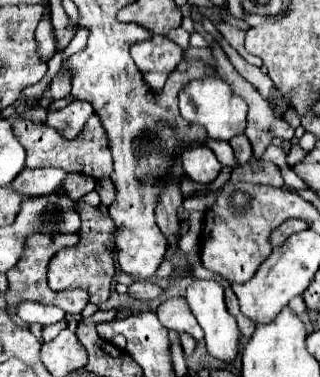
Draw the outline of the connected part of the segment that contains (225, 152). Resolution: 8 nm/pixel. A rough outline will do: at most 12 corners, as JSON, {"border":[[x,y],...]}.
{"border":[[206,138],[210,146],[224,166],[240,166],[228,142]]}

